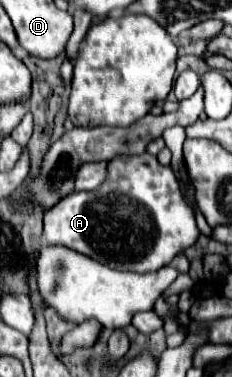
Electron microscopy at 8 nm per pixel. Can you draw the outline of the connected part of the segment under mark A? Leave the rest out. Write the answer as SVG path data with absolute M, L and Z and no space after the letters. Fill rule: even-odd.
M150 153L144 155L116 155L108 163L106 181L94 191L72 193L50 207L44 213L44 239L46 243L64 243L76 251L84 251L92 259L118 269L118 271L136 271L148 273L168 265L180 251L192 247L198 241L196 215L190 205L184 203L178 179L170 165L160 165L158 159Z

